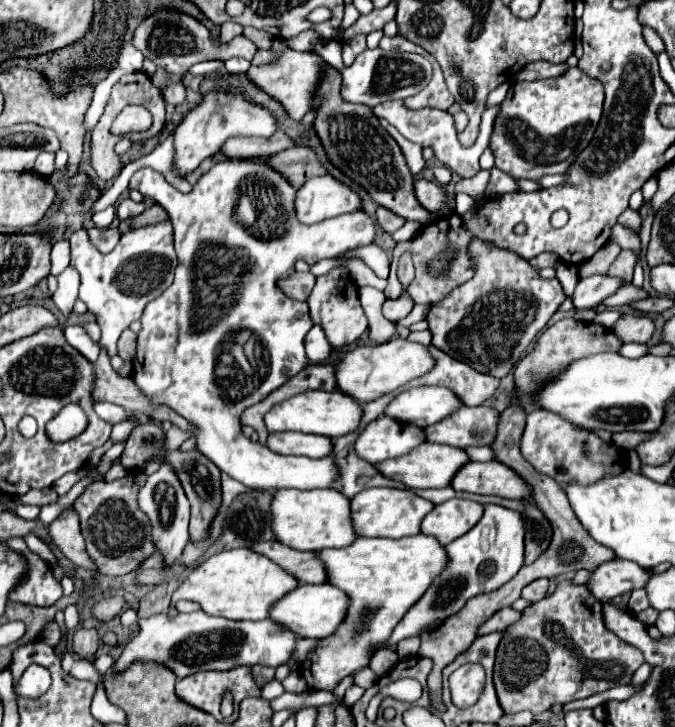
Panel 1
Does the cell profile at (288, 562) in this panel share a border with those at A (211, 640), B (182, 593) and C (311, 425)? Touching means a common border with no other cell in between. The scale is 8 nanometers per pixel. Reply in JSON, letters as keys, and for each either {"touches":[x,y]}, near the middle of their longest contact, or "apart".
{"A":"apart","B":{"touches":[276,563]},"C":"apart"}

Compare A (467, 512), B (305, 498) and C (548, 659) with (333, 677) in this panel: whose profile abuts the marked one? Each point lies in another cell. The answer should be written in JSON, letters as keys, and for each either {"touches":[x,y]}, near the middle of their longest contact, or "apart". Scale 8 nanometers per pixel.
{"A":{"touches":[434,537]},"B":{"touches":[338,547]},"C":"apart"}

